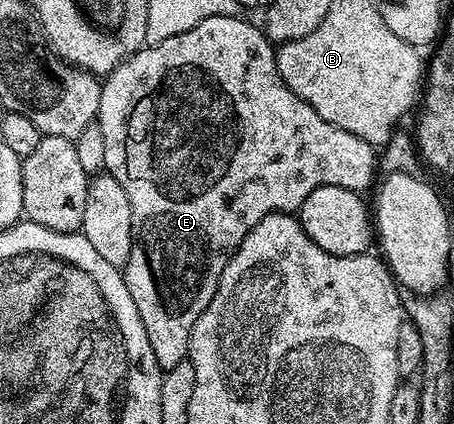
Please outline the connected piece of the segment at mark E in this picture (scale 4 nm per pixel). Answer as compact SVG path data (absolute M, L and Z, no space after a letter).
M208 16L208 20L200 20L200 24L188 28L188 32L170 34L168 40L143 45L130 58L125 58L111 74L105 75L96 123L104 136L105 173L112 175L120 188L128 192L128 204L132 204L131 235L134 243L124 267L126 287L136 304L136 312L140 312L140 320L144 320L144 332L148 332L148 344L152 344L156 364L164 372L187 361L192 328L196 320L200 320L204 308L208 308L220 284L220 276L230 263L230 255L238 249L244 236L248 236L248 232L264 220L264 216L301 211L306 197L316 192L318 186L339 186L366 192L374 178L375 147L352 136L352 132L344 132L344 128L336 128L336 124L328 124L328 120L321 118L312 104L300 100L300 96L296 96L296 92L292 92L280 76L276 50L270 39L259 27L257 30L252 23L245 22L242 16Z

